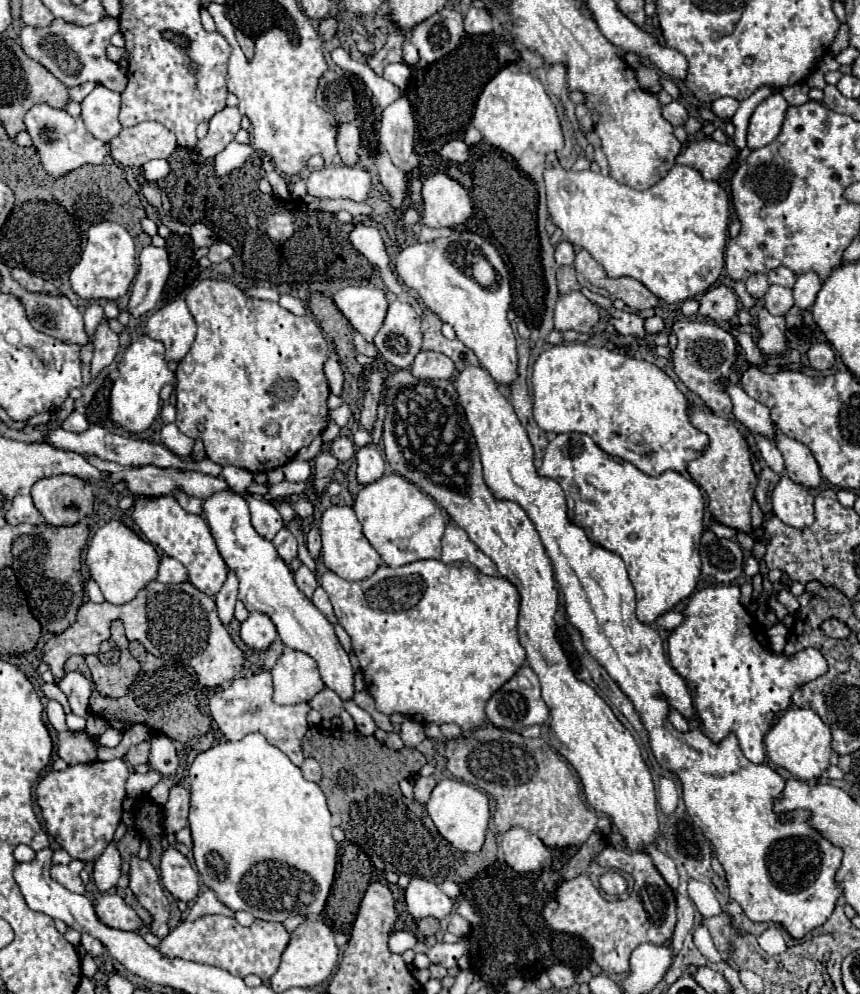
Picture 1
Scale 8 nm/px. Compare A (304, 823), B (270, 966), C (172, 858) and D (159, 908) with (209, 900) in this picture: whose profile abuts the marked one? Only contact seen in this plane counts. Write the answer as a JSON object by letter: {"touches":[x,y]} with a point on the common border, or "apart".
{"A":{"touches":[218,899]},"B":{"touches":[208,913]},"C":{"touches":[196,897]},"D":"apart"}

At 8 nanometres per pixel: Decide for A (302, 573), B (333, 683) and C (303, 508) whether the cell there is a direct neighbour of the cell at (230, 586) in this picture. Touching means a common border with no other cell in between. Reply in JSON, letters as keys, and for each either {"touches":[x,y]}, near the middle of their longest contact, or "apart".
{"A":"apart","B":{"touches":[238,582]},"C":"apart"}

